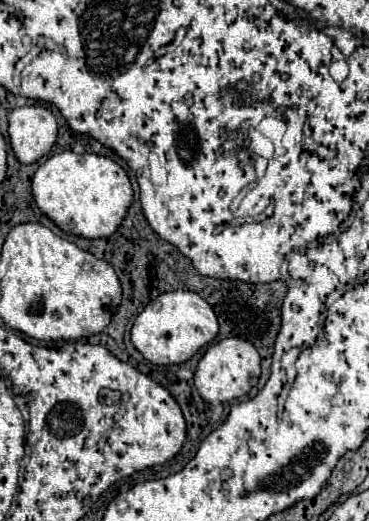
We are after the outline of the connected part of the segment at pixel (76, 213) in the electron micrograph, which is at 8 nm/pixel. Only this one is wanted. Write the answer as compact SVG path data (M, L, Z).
M56 153L42 163L32 177L32 195L40 211L46 213L64 233L88 239L110 237L120 227L132 203L132 193L126 171L110 157L96 153Z

